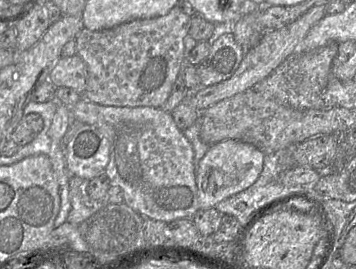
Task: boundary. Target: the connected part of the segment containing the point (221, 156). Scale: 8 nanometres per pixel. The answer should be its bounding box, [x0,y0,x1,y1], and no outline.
[196,140,264,209]

